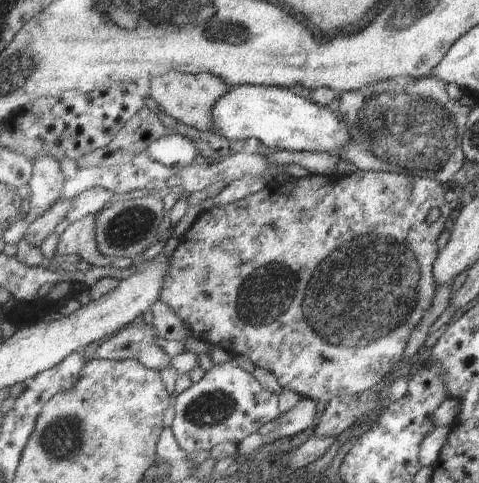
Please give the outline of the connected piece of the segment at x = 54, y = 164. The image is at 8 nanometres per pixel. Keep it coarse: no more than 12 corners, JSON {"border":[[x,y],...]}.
{"border":[[48,153],[35,158],[30,218],[60,200],[66,178]]}

